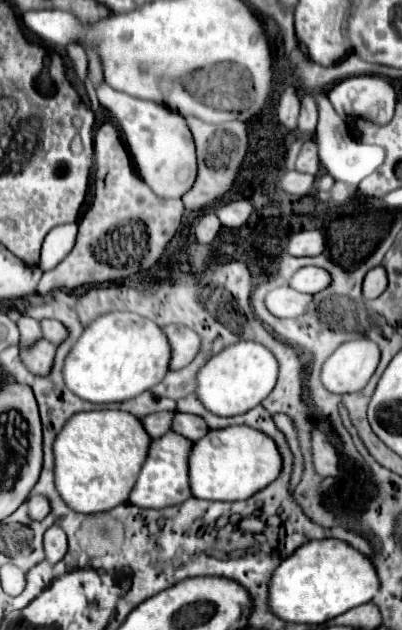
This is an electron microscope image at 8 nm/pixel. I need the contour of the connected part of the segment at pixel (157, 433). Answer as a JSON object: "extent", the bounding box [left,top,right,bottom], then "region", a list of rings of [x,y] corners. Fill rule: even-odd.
{"extent":[141,412,175,438],"region":[[[155,412],[155,414],[141,418],[141,422],[151,438],[161,438],[163,434],[167,434],[171,430],[173,416],[175,416],[175,412]]]}

